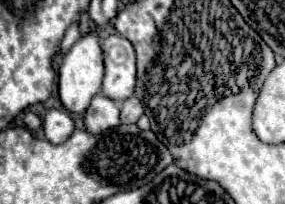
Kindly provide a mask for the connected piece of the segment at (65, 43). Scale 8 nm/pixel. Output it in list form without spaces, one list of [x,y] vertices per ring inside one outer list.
[[[76,23],[76,25],[72,25],[72,27],[66,31],[66,35],[64,35],[64,39],[62,39],[60,53],[62,53],[62,55],[66,55],[66,53],[70,51],[70,47],[78,41],[78,37],[80,37],[80,31],[78,31],[78,23]]]

